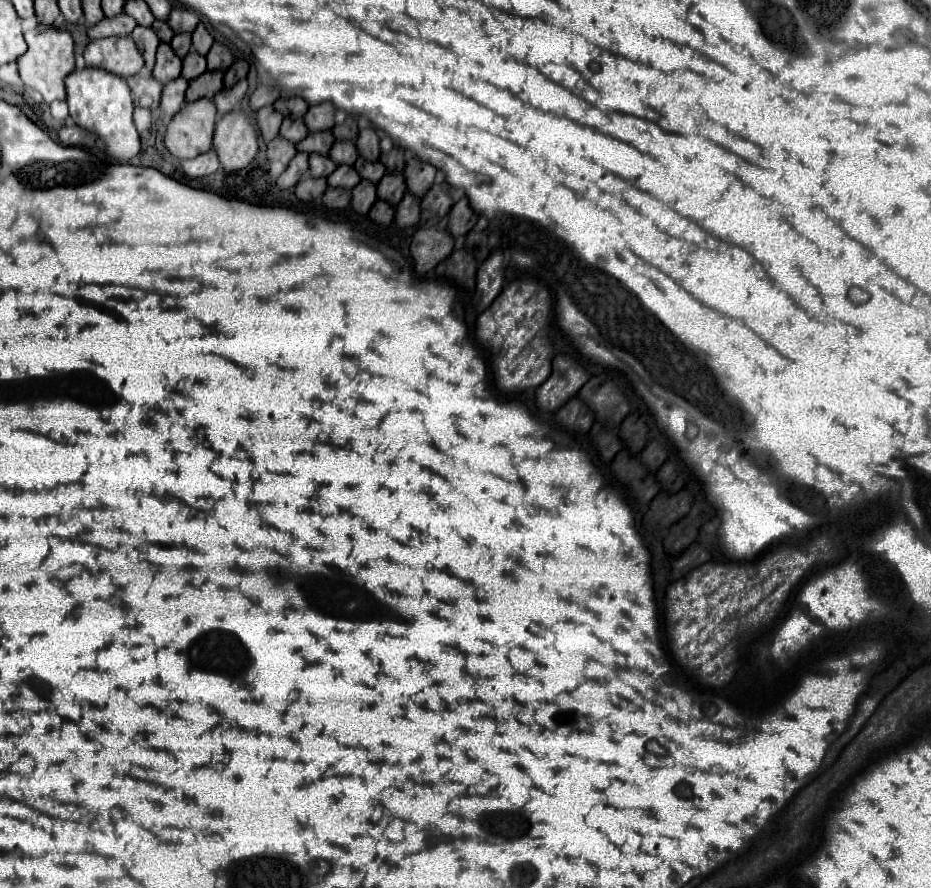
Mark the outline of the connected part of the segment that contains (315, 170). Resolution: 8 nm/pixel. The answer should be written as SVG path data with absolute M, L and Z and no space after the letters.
M309 155L309 173L313 177L327 177L337 169L337 163L327 155Z

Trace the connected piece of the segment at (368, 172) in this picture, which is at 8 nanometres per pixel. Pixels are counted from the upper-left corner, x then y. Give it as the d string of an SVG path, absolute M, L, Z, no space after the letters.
M363 161L363 163L357 163L355 167L357 167L357 171L359 171L359 175L361 175L363 179L369 179L369 181L373 181L373 183L379 183L379 179L387 173L387 167L385 167L381 161L375 161L375 163Z

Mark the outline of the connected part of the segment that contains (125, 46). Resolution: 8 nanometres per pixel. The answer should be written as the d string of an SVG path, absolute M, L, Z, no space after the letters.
M105 37L91 41L85 47L87 67L101 67L119 77L129 77L141 71L145 59L131 37Z

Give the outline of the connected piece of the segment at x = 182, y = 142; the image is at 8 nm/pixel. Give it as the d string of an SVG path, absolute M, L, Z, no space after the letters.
M201 97L187 103L177 115L173 115L167 133L165 147L177 159L191 159L211 149L213 131L217 121L217 107L213 99Z

